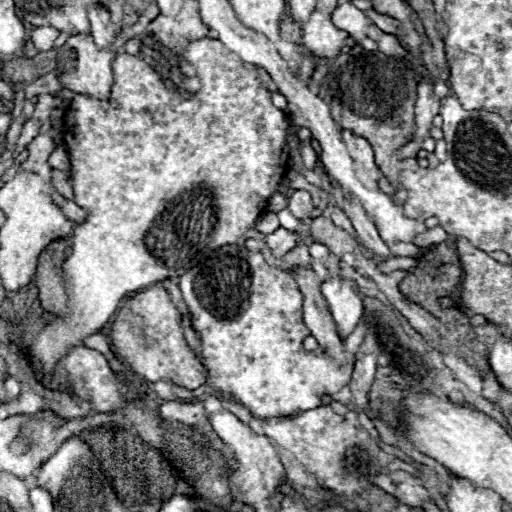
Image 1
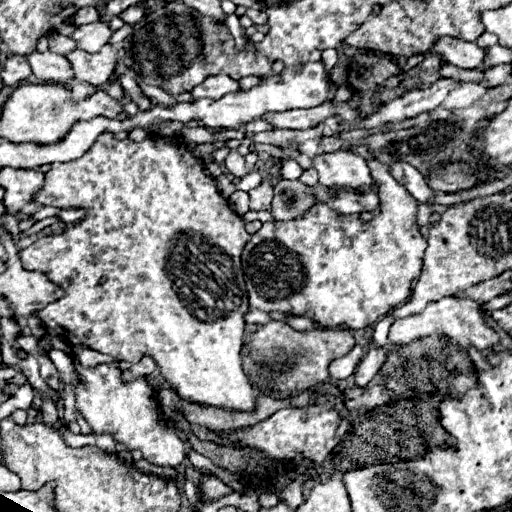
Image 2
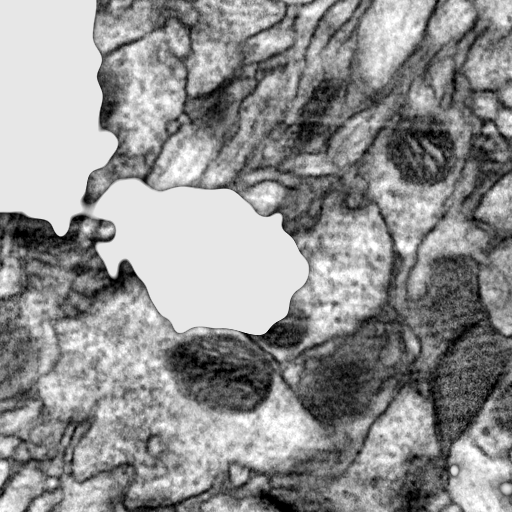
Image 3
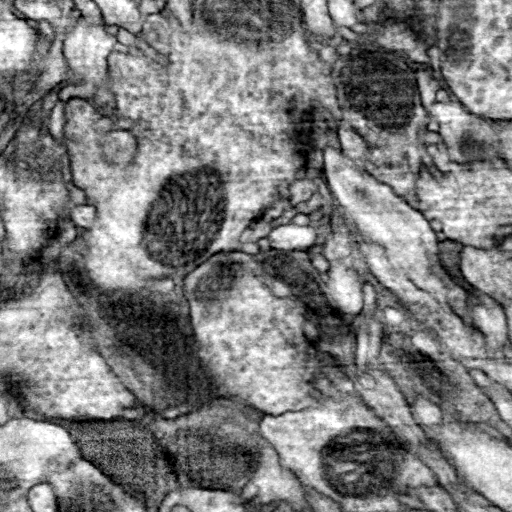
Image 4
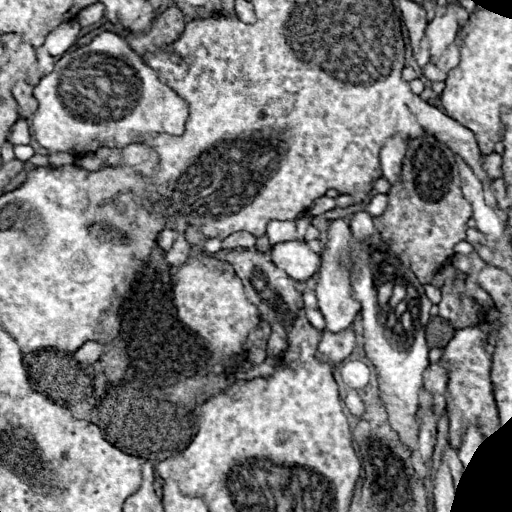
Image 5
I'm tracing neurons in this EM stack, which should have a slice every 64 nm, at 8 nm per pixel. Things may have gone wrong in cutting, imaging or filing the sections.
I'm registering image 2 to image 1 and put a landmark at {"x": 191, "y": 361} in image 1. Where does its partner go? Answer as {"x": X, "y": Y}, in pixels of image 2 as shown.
{"x": 328, "y": 333}

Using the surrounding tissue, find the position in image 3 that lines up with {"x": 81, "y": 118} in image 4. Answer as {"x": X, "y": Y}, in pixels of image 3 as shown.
{"x": 144, "y": 495}

